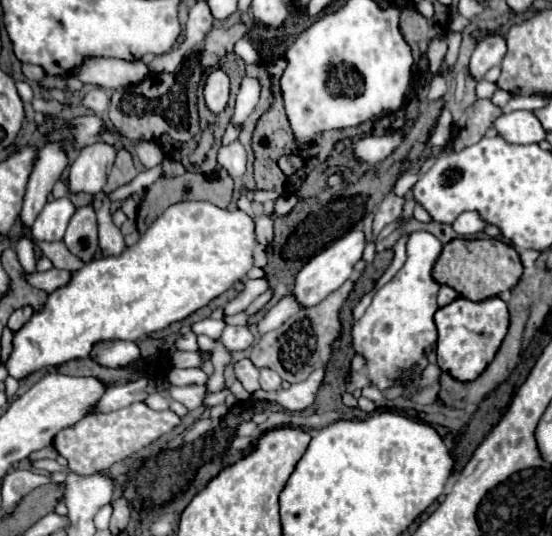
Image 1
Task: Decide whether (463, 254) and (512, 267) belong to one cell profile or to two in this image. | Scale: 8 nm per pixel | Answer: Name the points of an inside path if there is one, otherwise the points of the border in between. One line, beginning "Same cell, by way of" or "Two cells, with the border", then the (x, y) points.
Same cell, by way of (488, 259)

